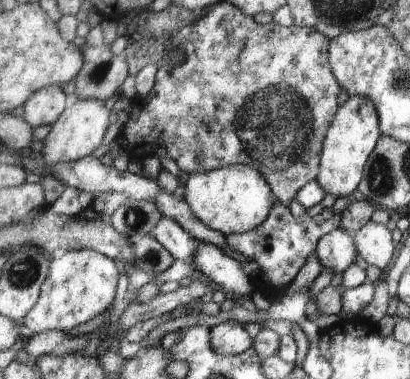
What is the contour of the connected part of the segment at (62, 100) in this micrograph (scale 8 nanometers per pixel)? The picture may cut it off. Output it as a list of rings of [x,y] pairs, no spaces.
[[[62,85],[42,88],[24,104],[24,118],[33,128],[45,124],[52,125],[59,120],[70,102],[70,96],[64,91]]]

